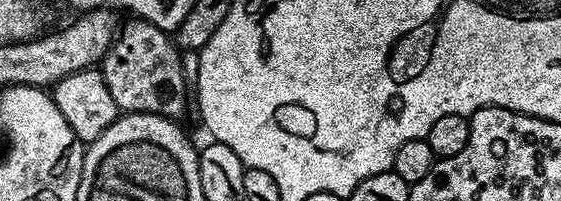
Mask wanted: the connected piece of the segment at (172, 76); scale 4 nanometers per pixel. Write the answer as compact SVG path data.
M131 20L119 27L111 48L106 52L102 63L102 73L106 80L106 88L110 88L110 96L114 96L114 104L120 112L143 112L145 114L161 114L164 118L184 120L190 106L190 82L185 77L181 66L181 51L170 37L169 31L158 28L152 22Z

